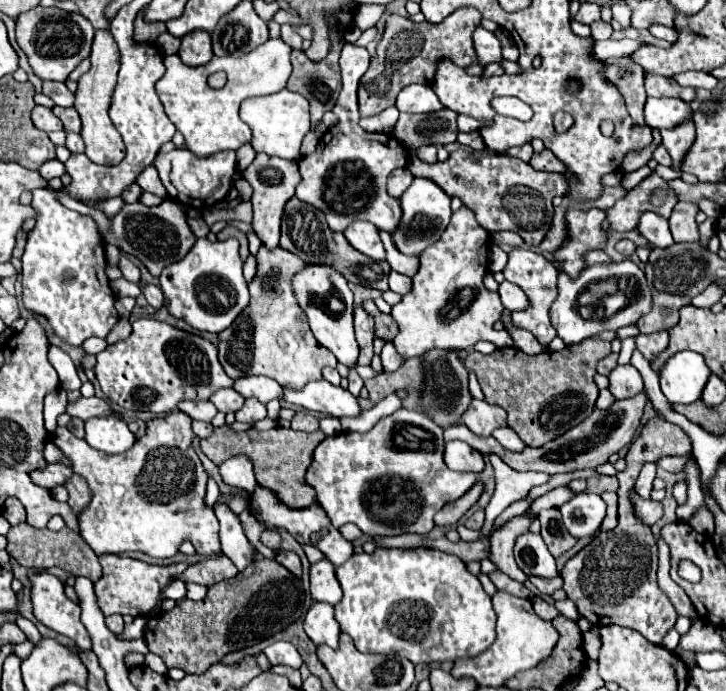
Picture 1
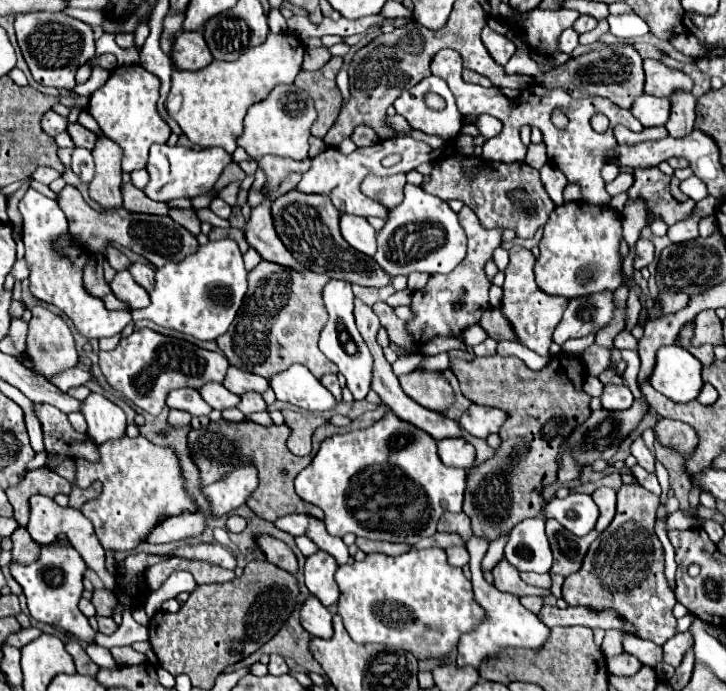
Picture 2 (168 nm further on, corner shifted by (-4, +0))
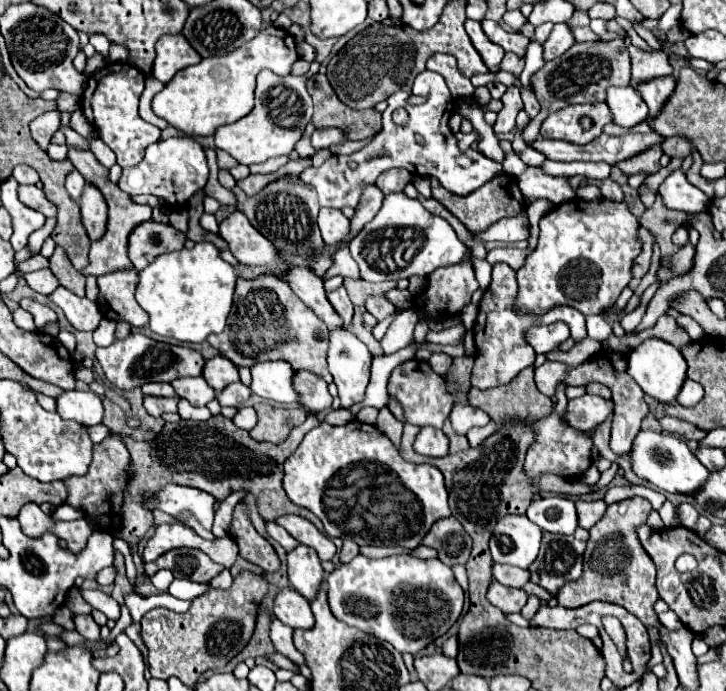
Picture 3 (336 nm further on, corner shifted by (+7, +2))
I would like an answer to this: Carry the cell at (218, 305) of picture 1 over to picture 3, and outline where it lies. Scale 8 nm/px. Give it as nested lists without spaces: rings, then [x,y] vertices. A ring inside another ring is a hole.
[[[200,241],[192,249],[180,249],[174,253],[164,253],[156,257],[146,269],[138,271],[138,289],[136,289],[136,301],[140,307],[150,315],[148,327],[162,335],[162,337],[174,337],[178,341],[186,343],[202,343],[208,335],[220,333],[226,327],[226,317],[232,309],[232,295],[234,295],[234,283],[236,283],[236,271],[230,263],[222,261],[220,249],[216,245],[210,245],[210,241]]]

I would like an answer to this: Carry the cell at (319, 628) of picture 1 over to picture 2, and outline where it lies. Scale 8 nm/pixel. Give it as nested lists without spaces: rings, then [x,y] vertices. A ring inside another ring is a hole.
[[[317,597],[305,599],[305,603],[301,605],[301,619],[299,621],[301,621],[301,627],[307,633],[311,633],[313,637],[331,639],[331,635],[333,635],[331,613]]]

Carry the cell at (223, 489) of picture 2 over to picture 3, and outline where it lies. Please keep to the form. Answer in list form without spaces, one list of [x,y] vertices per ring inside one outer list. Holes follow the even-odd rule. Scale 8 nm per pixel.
[[[166,485],[156,495],[148,495],[146,505],[150,509],[162,509],[174,517],[178,517],[180,513],[192,513],[192,517],[196,517],[196,521],[200,521],[200,525],[210,531],[216,515],[216,501],[218,499],[210,493],[204,493],[194,487]]]

